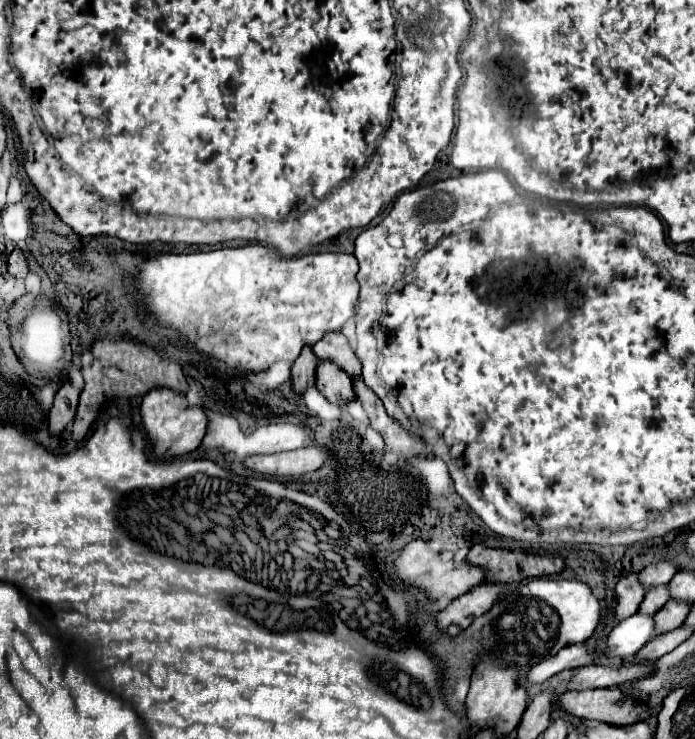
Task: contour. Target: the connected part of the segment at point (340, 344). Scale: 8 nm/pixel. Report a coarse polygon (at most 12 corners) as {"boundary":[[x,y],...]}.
{"boundary":[[341,332],[313,346],[317,362],[335,362],[351,378],[361,376],[361,362]]}

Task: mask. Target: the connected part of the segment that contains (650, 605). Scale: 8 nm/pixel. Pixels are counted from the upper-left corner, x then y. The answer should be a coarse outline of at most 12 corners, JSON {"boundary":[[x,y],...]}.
{"boundary":[[667,586],[647,590],[639,612],[653,616],[669,600]]}

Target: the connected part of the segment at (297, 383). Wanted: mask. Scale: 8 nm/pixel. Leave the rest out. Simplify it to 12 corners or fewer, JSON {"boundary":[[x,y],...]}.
{"boundary":[[311,348],[295,360],[291,384],[297,394],[303,394],[315,384],[317,362]]}

